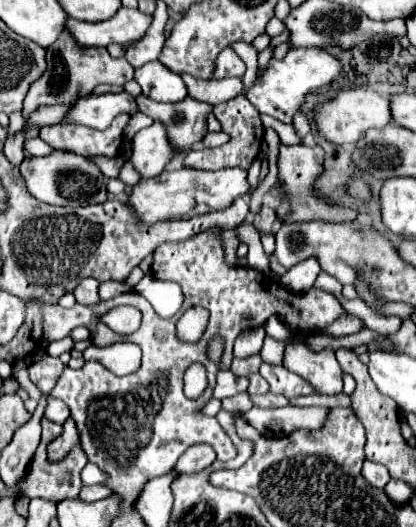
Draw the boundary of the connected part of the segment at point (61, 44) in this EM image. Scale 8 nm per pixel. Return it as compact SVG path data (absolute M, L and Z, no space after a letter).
M68 30L60 34L60 38L48 48L46 54L48 68L46 72L30 86L28 98L30 100L26 108L40 108L48 104L68 104L78 98L86 98L98 84L110 84L124 86L134 78L134 68L124 60L114 60L106 48L94 48L94 46L80 46Z

